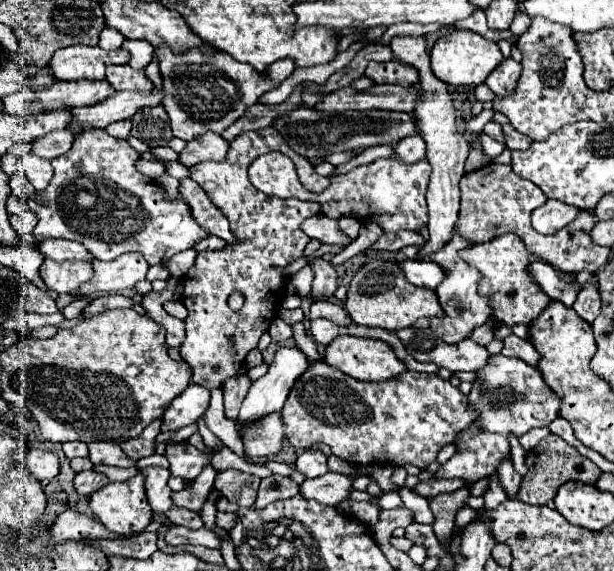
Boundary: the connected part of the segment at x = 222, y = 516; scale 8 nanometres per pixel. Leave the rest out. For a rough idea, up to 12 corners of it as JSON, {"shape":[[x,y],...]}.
{"shape":[[217,512],[215,524],[229,532],[237,522],[235,514]]}

